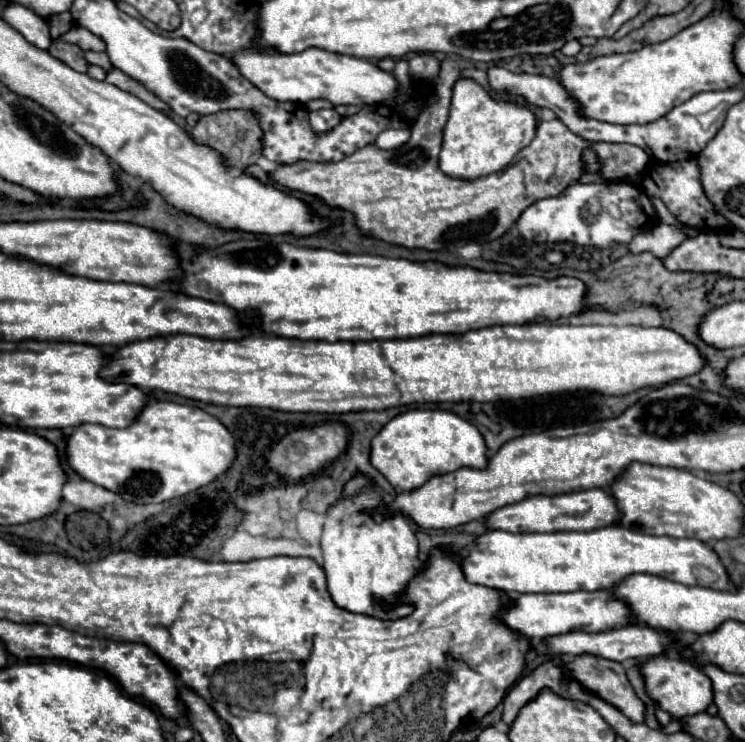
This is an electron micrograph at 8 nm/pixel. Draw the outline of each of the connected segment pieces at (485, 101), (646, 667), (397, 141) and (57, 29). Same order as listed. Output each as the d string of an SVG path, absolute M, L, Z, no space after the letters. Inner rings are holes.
M458 79L452 95L450 117L444 127L444 143L440 151L440 169L450 177L476 179L496 173L512 163L516 153L524 149L536 135L536 115L514 101L494 99L474 79Z
M664 655L660 657L652 657L646 663L640 665L644 683L646 683L646 691L648 695L660 703L660 707L664 711L668 711L672 717L680 719L686 715L696 715L708 709L708 705L712 703L712 681L708 681L706 673L690 663L690 661L682 661L682 659L668 659Z
M404 127L404 129L386 129L386 131L382 131L378 135L376 145L380 149L396 149L396 147L404 145L408 139L410 139L410 127Z
M66 11L66 13L56 13L52 17L46 19L48 21L48 27L50 27L50 33L52 37L60 37L62 33L66 33L70 27L72 27L72 15Z

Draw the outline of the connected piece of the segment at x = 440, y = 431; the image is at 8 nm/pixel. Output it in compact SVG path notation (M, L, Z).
M414 409L394 417L372 439L372 465L400 491L418 489L436 473L452 473L462 467L484 469L488 465L486 443L480 431L450 411Z

